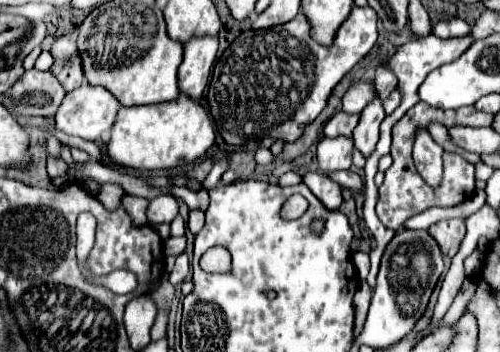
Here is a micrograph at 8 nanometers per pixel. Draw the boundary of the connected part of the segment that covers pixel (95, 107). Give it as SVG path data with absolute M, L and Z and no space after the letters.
M81 84L73 92L69 92L59 106L59 112L55 116L57 128L63 130L69 136L79 136L83 140L97 140L103 132L111 130L119 112L119 100L103 86L91 86L91 84Z

